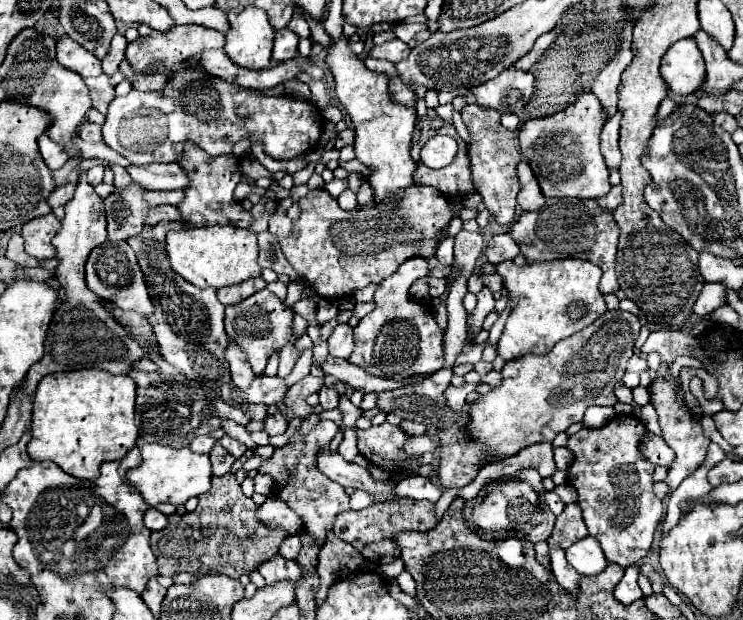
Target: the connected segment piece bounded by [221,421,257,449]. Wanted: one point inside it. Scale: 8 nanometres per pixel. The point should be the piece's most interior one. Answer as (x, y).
(236, 431)

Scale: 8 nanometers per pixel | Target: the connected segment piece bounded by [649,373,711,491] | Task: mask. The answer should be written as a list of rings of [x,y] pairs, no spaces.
[[[671,373],[665,375],[665,377],[653,379],[651,385],[649,385],[649,393],[651,393],[651,405],[655,407],[655,411],[659,415],[659,425],[661,425],[661,431],[663,431],[663,439],[675,451],[675,461],[671,463],[669,475],[665,479],[665,483],[669,485],[669,491],[673,491],[691,471],[695,471],[703,463],[711,439],[703,433],[703,427],[701,427],[701,417],[703,415],[691,413],[693,407],[687,403],[687,393],[679,389],[679,383],[675,381],[675,377]]]

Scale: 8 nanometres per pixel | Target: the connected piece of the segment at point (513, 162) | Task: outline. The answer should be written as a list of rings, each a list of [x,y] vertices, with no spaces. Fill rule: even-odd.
[[[467,103],[461,111],[463,123],[469,129],[471,143],[469,143],[469,157],[471,157],[471,169],[473,169],[473,183],[477,187],[477,193],[483,197],[485,207],[495,215],[499,225],[507,225],[515,217],[517,207],[517,191],[519,181],[515,167],[521,161],[521,151],[517,147],[517,133],[509,131],[501,125],[501,115],[491,109],[483,109],[475,103]]]

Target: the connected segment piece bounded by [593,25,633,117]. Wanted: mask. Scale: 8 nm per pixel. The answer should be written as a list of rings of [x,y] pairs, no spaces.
[[[627,25],[621,33],[621,47],[615,55],[615,59],[599,73],[599,77],[593,81],[593,95],[601,101],[601,107],[605,109],[607,117],[613,117],[617,111],[617,89],[621,83],[621,73],[625,67],[629,67],[633,59],[631,51],[631,25]]]

